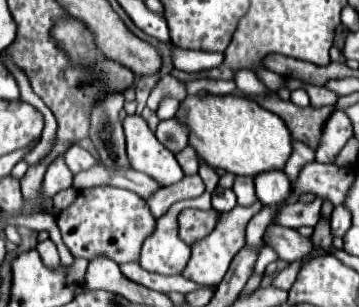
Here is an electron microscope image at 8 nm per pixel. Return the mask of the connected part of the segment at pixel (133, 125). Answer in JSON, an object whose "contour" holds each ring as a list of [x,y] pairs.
{"contour":[[[127,115],[123,119],[123,129],[127,137],[127,155],[135,171],[147,173],[163,187],[183,179],[183,171],[175,155],[157,141],[141,115]]]}

